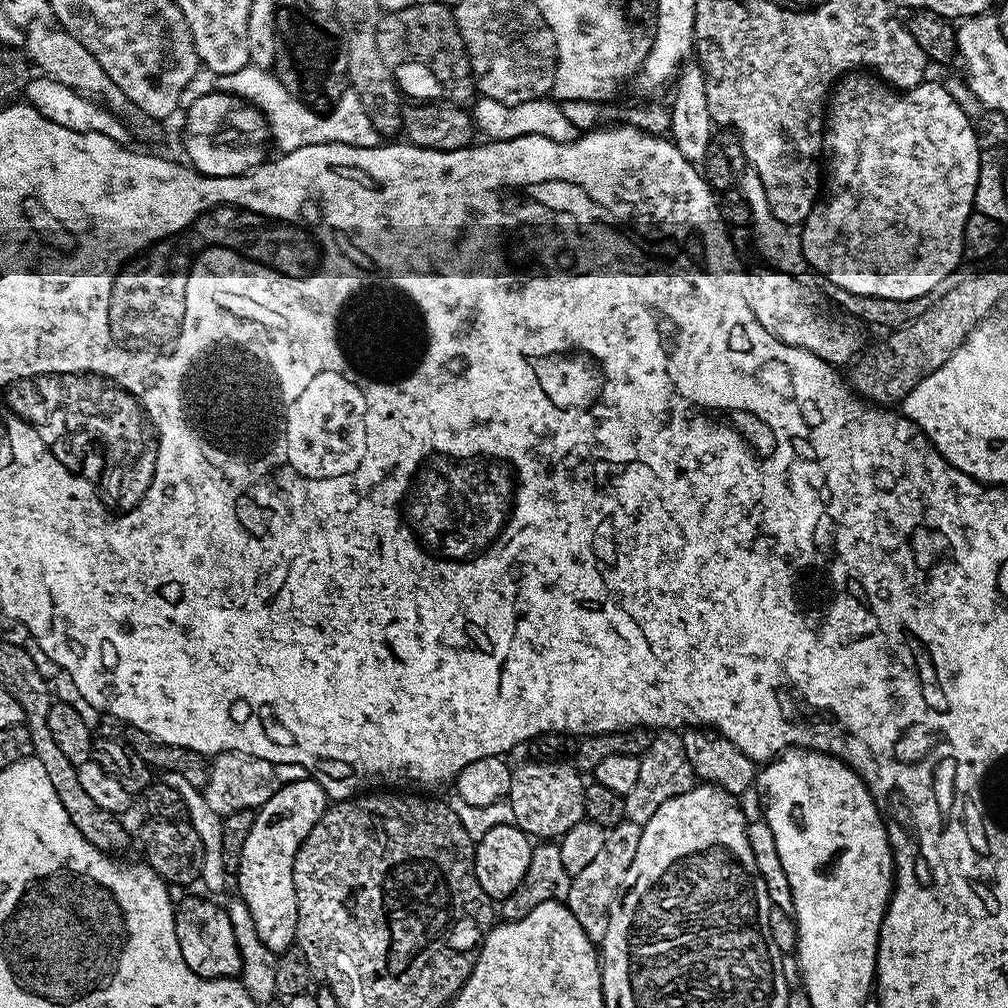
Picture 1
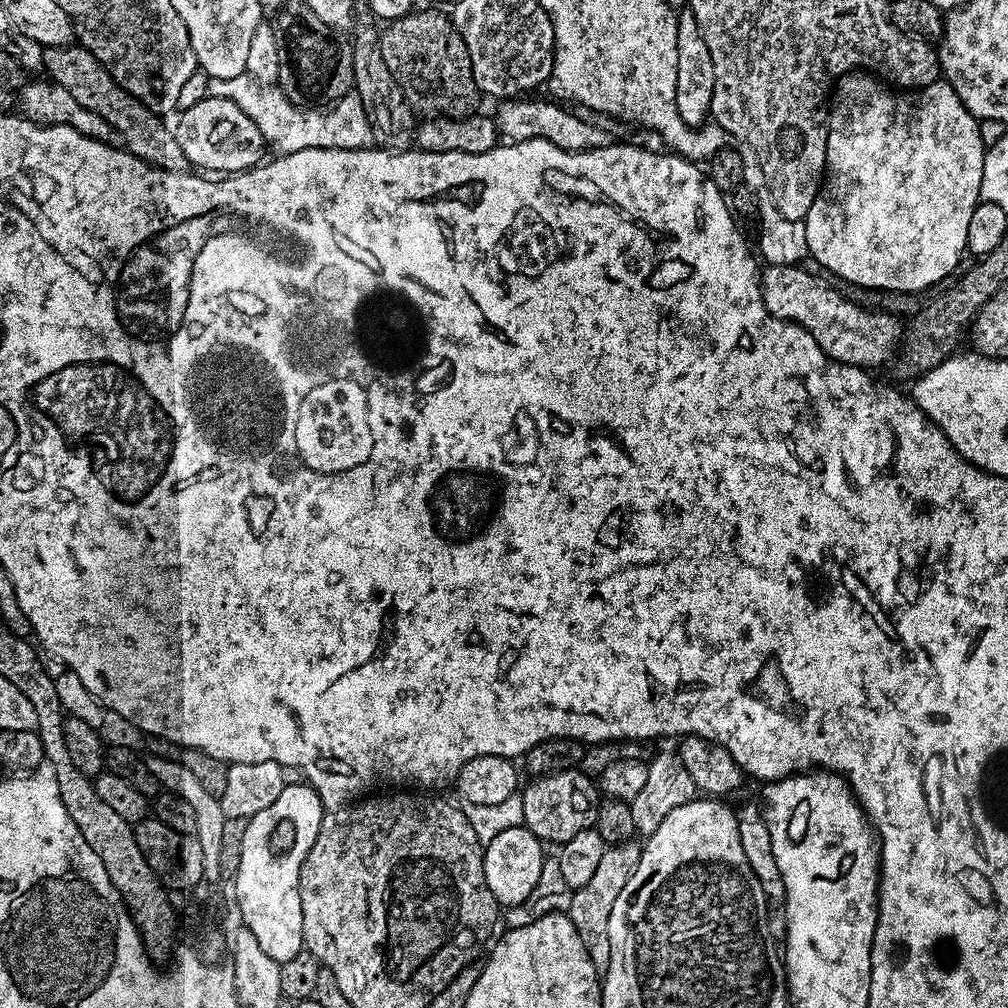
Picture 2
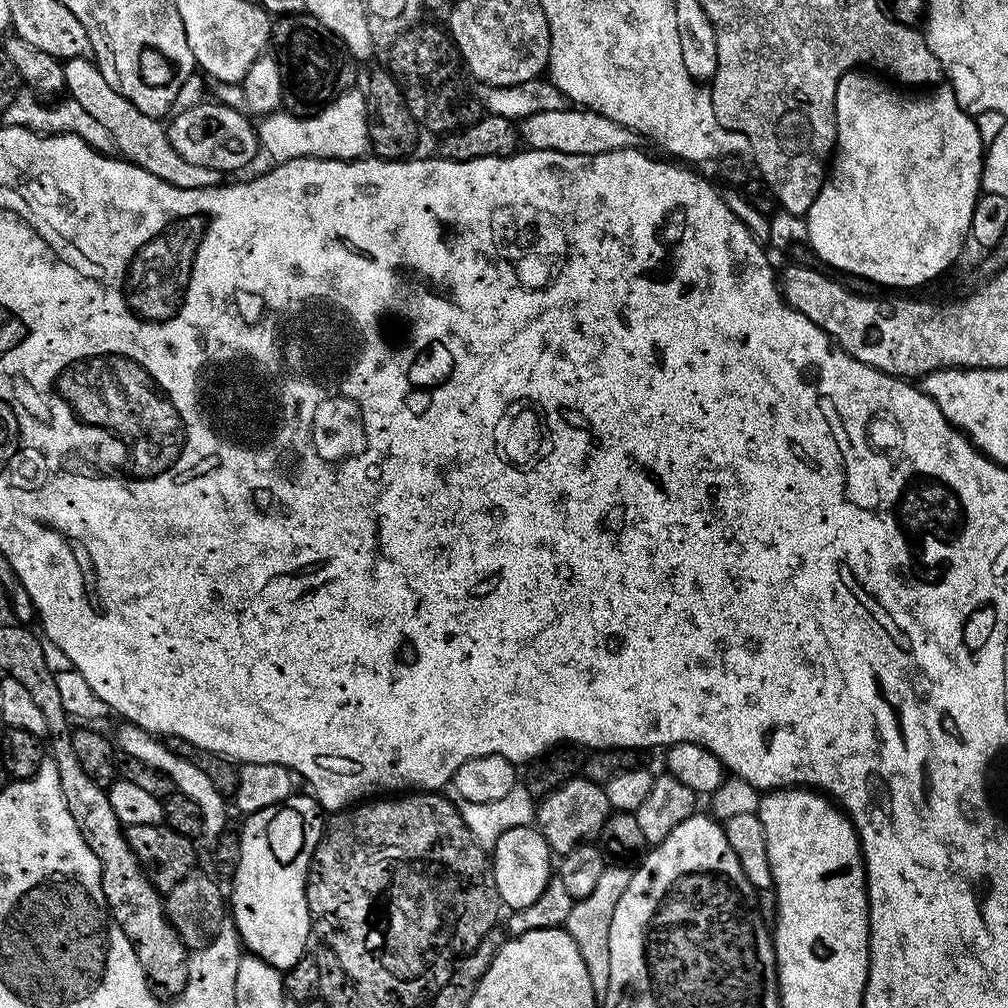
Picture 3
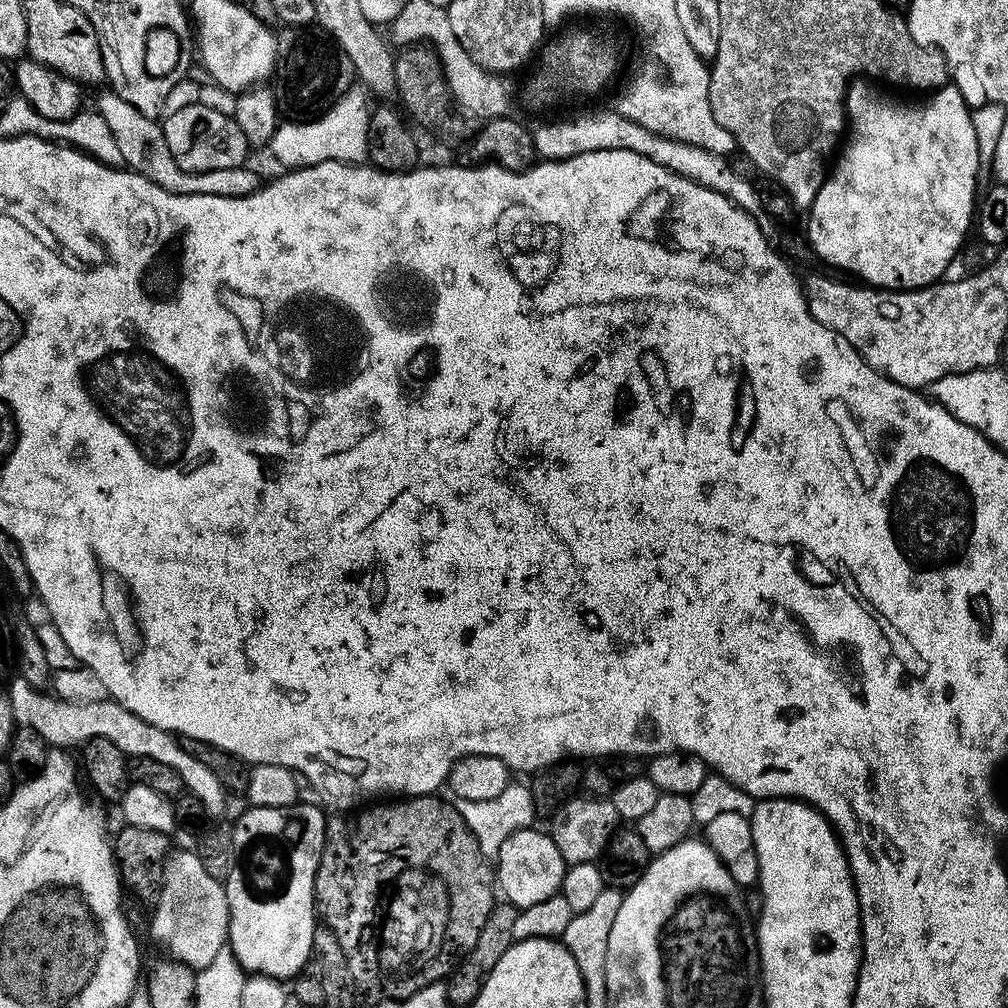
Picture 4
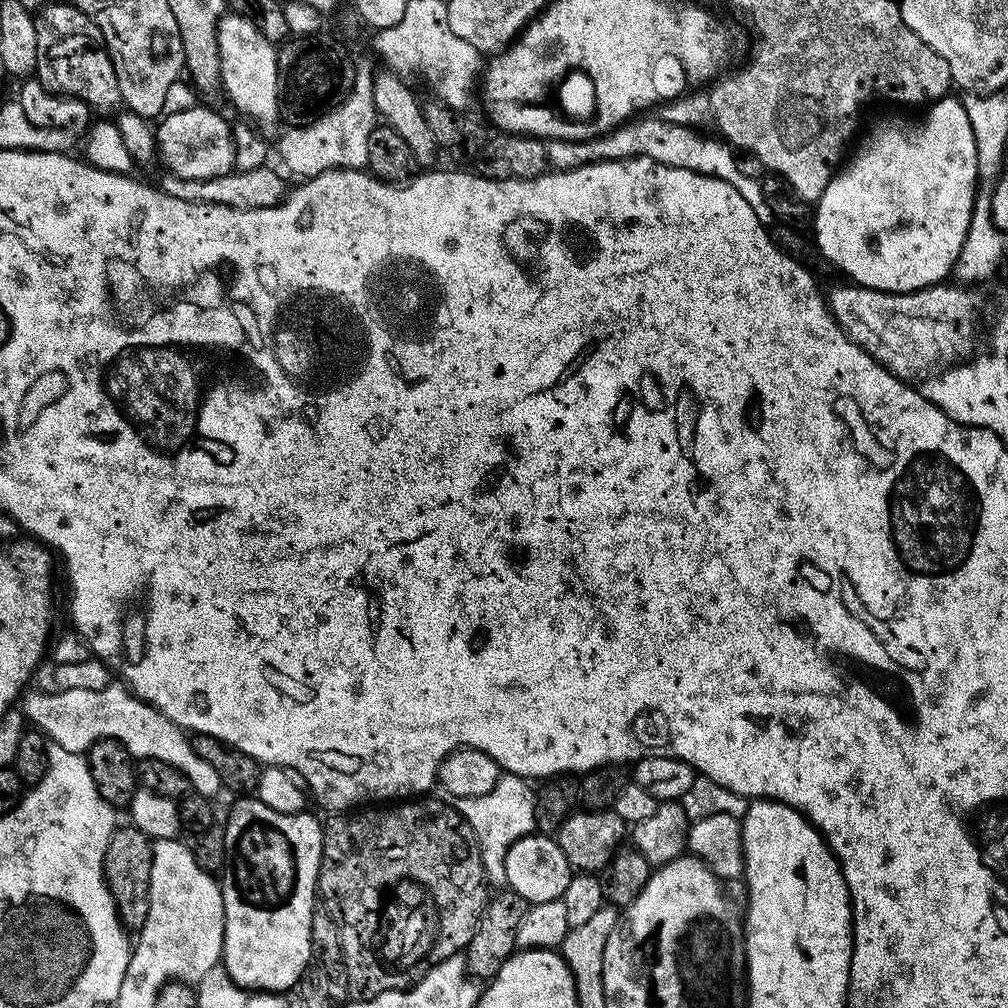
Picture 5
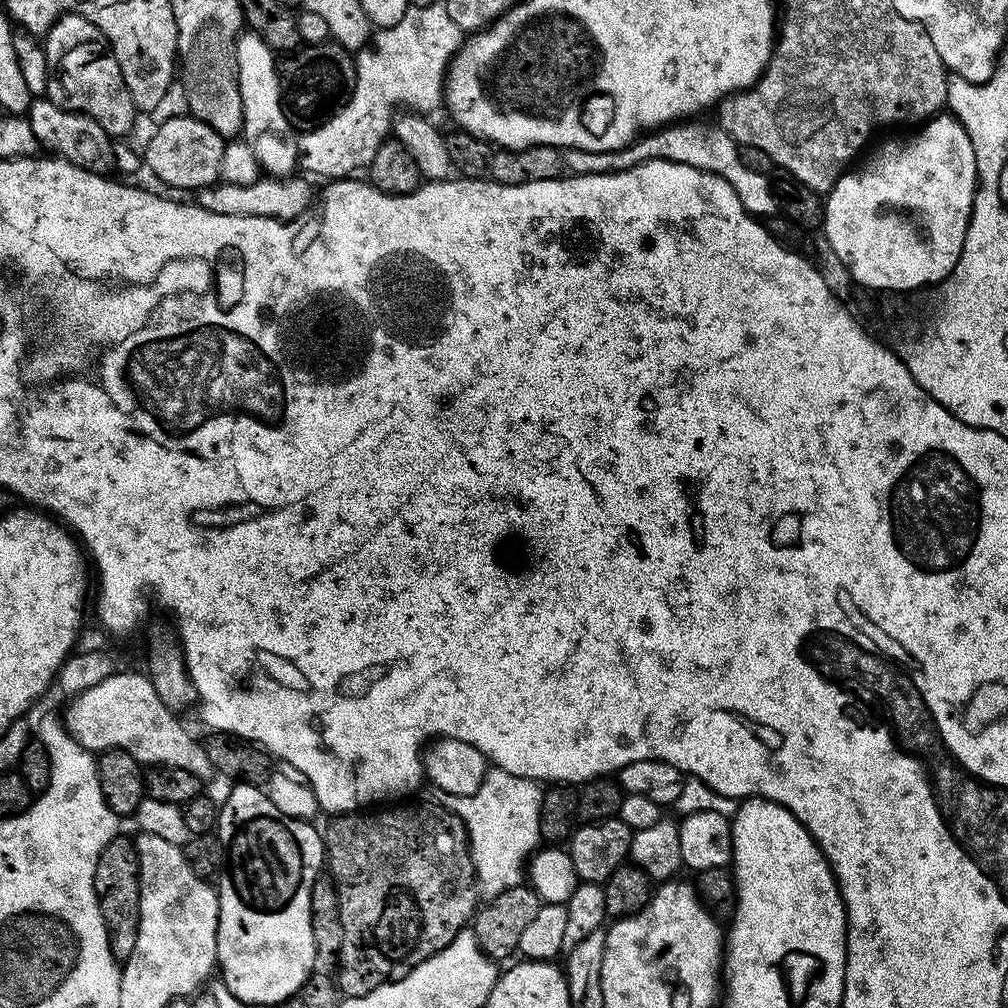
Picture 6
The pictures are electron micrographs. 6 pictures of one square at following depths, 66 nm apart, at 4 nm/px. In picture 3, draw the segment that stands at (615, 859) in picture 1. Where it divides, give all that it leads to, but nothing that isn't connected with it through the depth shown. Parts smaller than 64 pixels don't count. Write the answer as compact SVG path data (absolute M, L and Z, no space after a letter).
M605 867L602 878L594 886L586 898L575 901L570 910L570 918L566 918L564 929L574 938L574 946L578 946L578 954L582 954L582 963L590 973L590 986L594 986L597 997L603 998L610 986L610 922L614 919L614 910L622 898L626 886L630 886L633 869Z

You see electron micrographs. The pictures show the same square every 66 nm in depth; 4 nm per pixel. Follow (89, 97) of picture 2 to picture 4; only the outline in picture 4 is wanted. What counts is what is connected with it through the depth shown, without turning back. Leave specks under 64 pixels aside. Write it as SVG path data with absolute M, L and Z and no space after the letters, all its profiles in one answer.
M105 90L94 104L95 111L110 126L110 134L114 134L114 142L124 159L123 167L136 172L142 178L154 182L154 186L162 186L162 190L170 190L170 194L214 194L238 198L256 192L262 186L262 179L249 166L231 168L230 170L202 170L201 172L184 172L178 162L174 162L174 154L170 154L170 146L166 146L164 129L153 117L134 110L130 102L123 100L119 94Z

